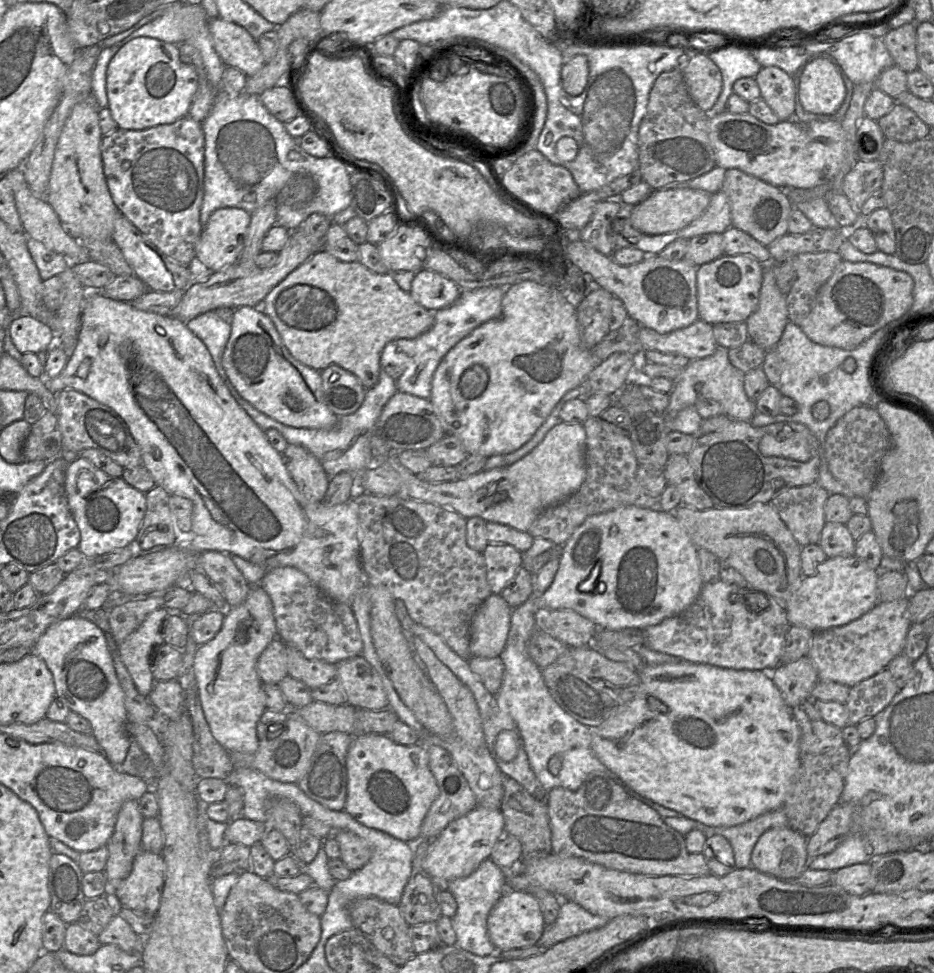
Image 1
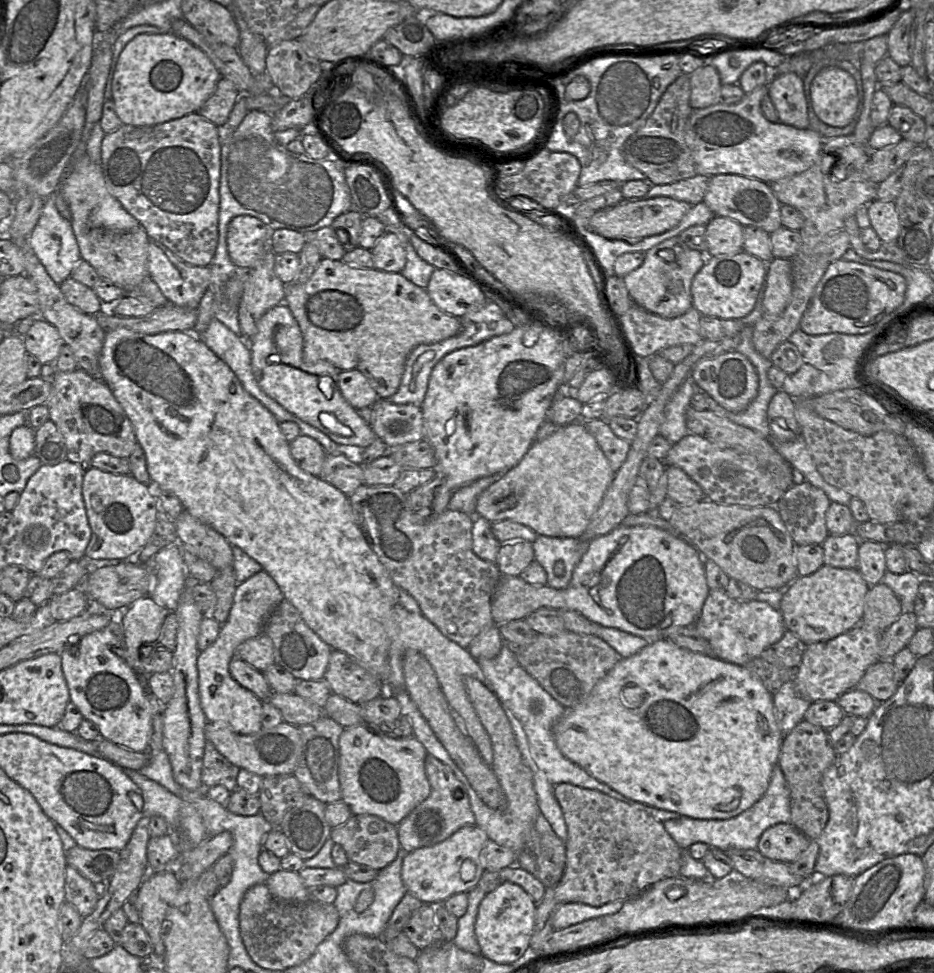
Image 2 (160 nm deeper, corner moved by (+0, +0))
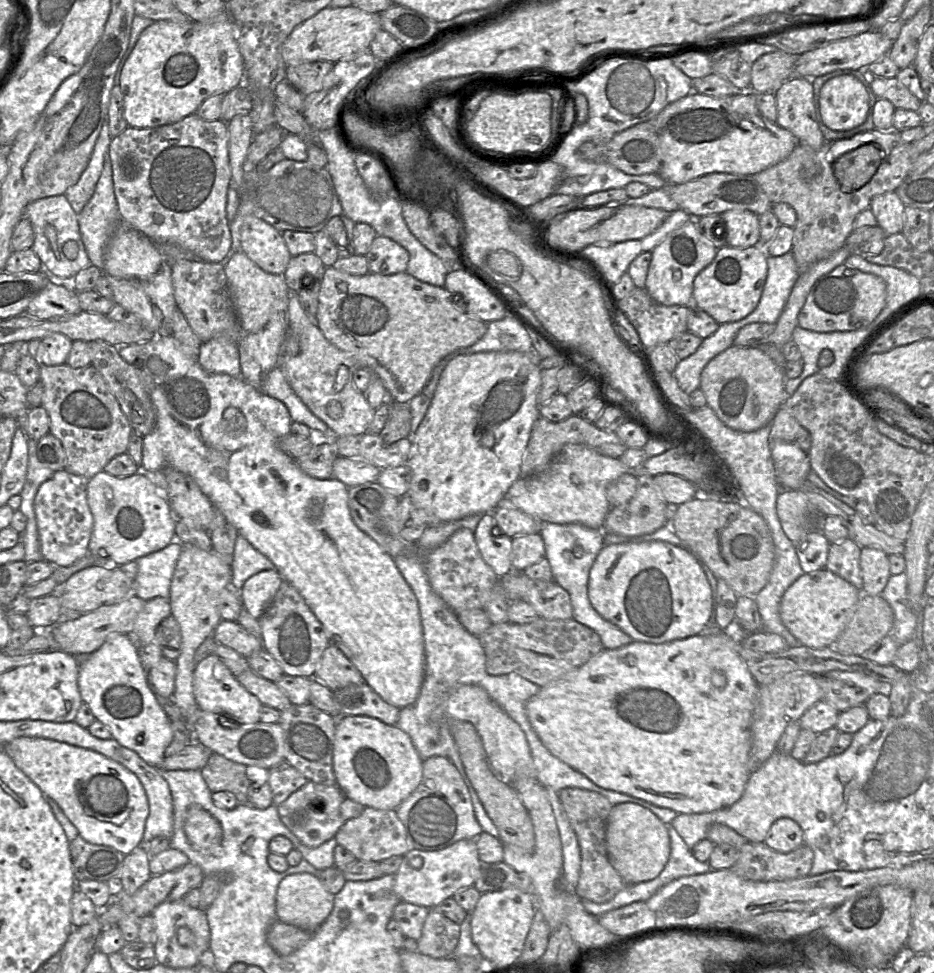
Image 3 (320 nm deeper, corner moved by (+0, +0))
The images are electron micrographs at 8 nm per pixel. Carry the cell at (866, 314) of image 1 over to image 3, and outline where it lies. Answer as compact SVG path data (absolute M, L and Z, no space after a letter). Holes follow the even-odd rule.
M843 263L814 284L798 316L798 325L806 330L825 333L865 328L885 307L886 297L887 287L881 277Z

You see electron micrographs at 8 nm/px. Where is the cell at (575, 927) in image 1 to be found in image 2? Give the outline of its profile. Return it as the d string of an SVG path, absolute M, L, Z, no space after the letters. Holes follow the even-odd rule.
M570 902L558 907L553 916L554 930L565 929L588 919L616 914L623 907L616 902L609 902L594 907L584 903Z

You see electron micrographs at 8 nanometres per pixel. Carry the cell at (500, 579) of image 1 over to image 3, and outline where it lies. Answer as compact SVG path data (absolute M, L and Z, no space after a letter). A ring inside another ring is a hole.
M540 533L518 535L512 539L512 571L522 572L545 556L545 545Z

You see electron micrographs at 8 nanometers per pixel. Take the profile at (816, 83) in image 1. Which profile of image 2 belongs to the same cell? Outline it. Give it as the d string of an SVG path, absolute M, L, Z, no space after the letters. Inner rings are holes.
M825 67L810 86L812 106L817 117L833 127L844 127L858 120L861 112L856 81L839 67Z

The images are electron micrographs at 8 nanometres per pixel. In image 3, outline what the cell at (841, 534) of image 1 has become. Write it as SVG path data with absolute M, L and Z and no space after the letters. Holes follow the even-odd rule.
M850 538L832 543L829 547L826 569L840 576L862 591L863 578L860 569L862 548Z

